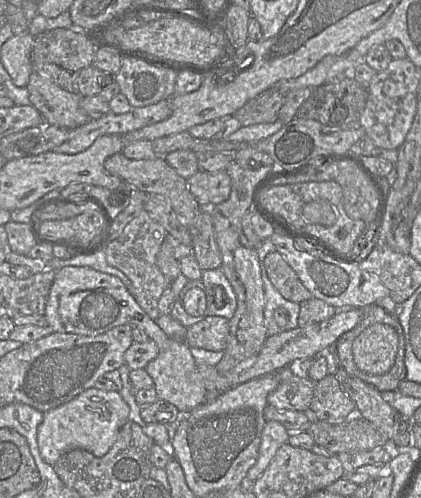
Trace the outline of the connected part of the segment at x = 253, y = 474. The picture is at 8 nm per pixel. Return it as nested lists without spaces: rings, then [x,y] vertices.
[[[277,421],[266,422],[261,435],[257,461],[249,469],[246,475],[246,481],[255,482],[262,475],[278,448],[284,443],[287,443],[289,435],[290,433],[281,423]]]

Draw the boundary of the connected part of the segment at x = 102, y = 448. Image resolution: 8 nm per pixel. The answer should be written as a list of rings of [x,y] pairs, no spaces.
[[[92,387],[72,400],[43,413],[43,421],[38,427],[37,442],[40,456],[49,465],[64,453],[73,449],[83,449],[96,457],[108,453],[117,436],[128,421],[130,407],[118,391],[104,391]]]

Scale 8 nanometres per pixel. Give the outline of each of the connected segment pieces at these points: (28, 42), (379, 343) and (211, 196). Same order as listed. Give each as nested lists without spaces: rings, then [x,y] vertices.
[[[29,34],[13,35],[2,46],[1,61],[18,87],[26,87],[32,67],[32,48],[34,36]]]
[[[385,323],[364,329],[352,342],[353,360],[368,375],[382,375],[393,366],[398,351],[396,330]]]
[[[198,171],[187,182],[190,192],[202,206],[220,204],[230,196],[231,179],[226,171]]]

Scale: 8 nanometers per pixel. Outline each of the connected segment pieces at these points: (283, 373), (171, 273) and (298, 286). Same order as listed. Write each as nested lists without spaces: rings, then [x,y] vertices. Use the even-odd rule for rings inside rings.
[[[294,360],[288,366],[274,371],[278,385],[268,394],[268,405],[308,412],[316,384],[306,373],[309,361]]]
[[[167,233],[157,254],[156,265],[172,283],[181,274],[181,259],[192,253],[192,246],[183,244]]]
[[[278,251],[267,254],[264,265],[271,283],[285,299],[301,303],[314,297]]]

